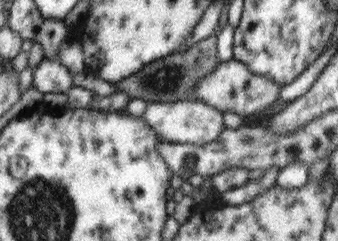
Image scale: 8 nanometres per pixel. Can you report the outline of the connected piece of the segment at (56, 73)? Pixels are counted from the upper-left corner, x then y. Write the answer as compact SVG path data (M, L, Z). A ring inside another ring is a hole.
M44 57L33 70L33 85L42 93L68 93L74 86L72 72L59 59Z

